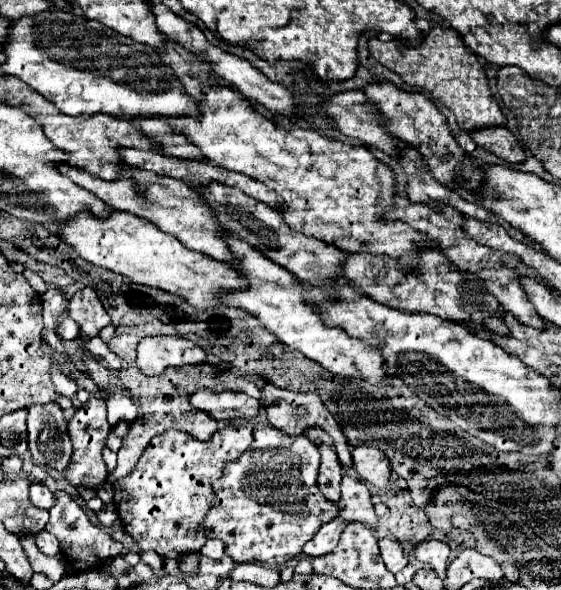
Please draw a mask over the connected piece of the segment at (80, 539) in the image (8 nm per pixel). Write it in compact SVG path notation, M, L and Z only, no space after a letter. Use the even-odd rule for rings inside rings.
M61 490L55 492L55 506L49 510L49 514L51 514L51 518L49 518L47 526L45 526L45 530L51 532L51 534L55 534L57 540L61 542L61 548L67 550L65 556L67 556L67 560L69 560L69 564L71 564L73 570L97 568L105 560L111 560L113 556L117 556L123 550L121 542L113 540L107 530L97 528L89 520L89 516L85 514L85 510L67 492L61 492Z

